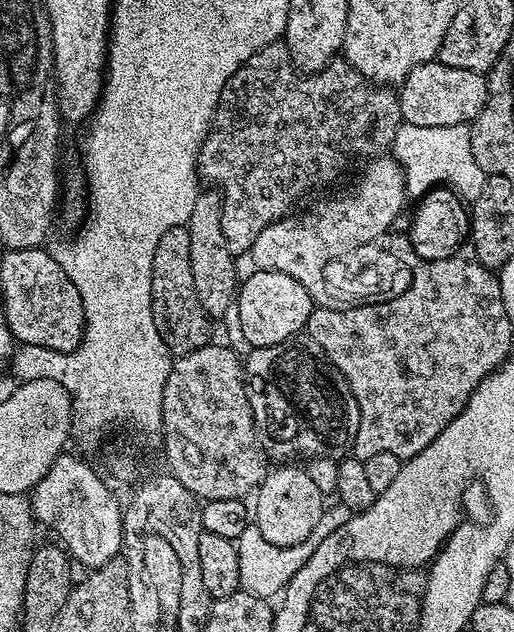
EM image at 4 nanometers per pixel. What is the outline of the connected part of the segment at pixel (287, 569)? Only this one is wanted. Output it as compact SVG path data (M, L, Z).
M335 502L333 506L327 506L323 510L320 521L316 521L316 529L312 529L307 539L291 547L272 545L272 541L264 541L258 527L253 525L246 527L244 533L240 533L240 537L236 540L240 557L241 590L250 591L253 595L259 595L267 601L273 600L273 595L281 596L292 581L292 577L296 577L296 573L304 569L304 561L308 561L308 557L312 557L312 553L320 549L320 544L328 537L332 537L336 529L340 529L340 525L350 520L352 513L347 507L340 502Z

